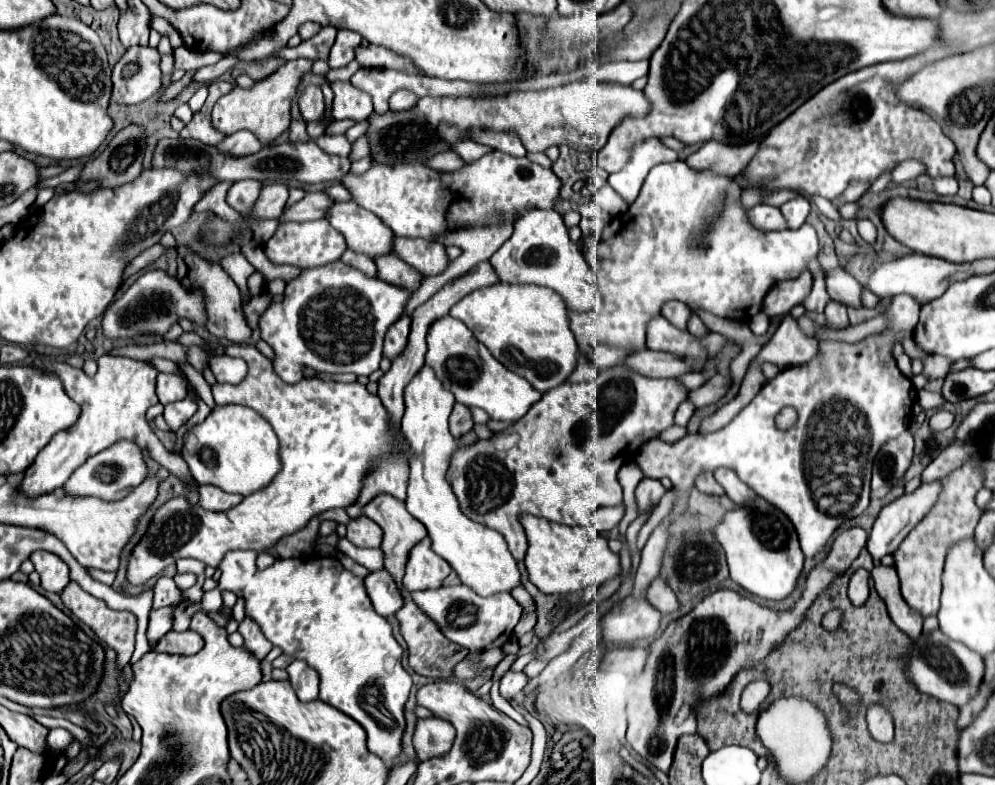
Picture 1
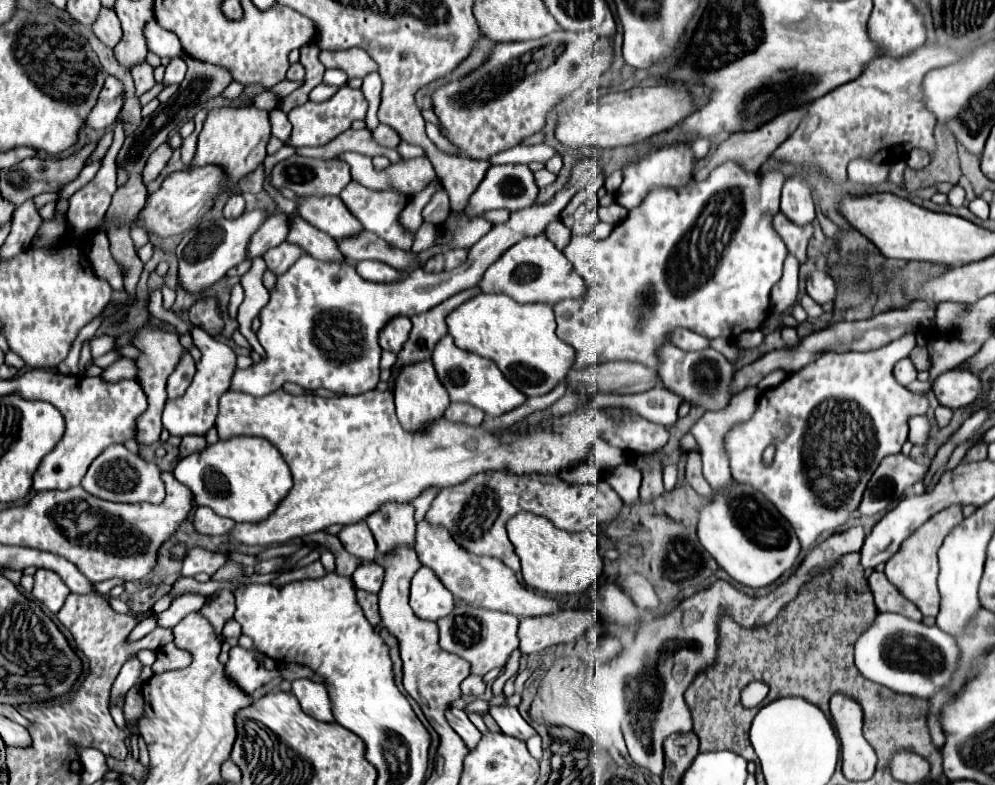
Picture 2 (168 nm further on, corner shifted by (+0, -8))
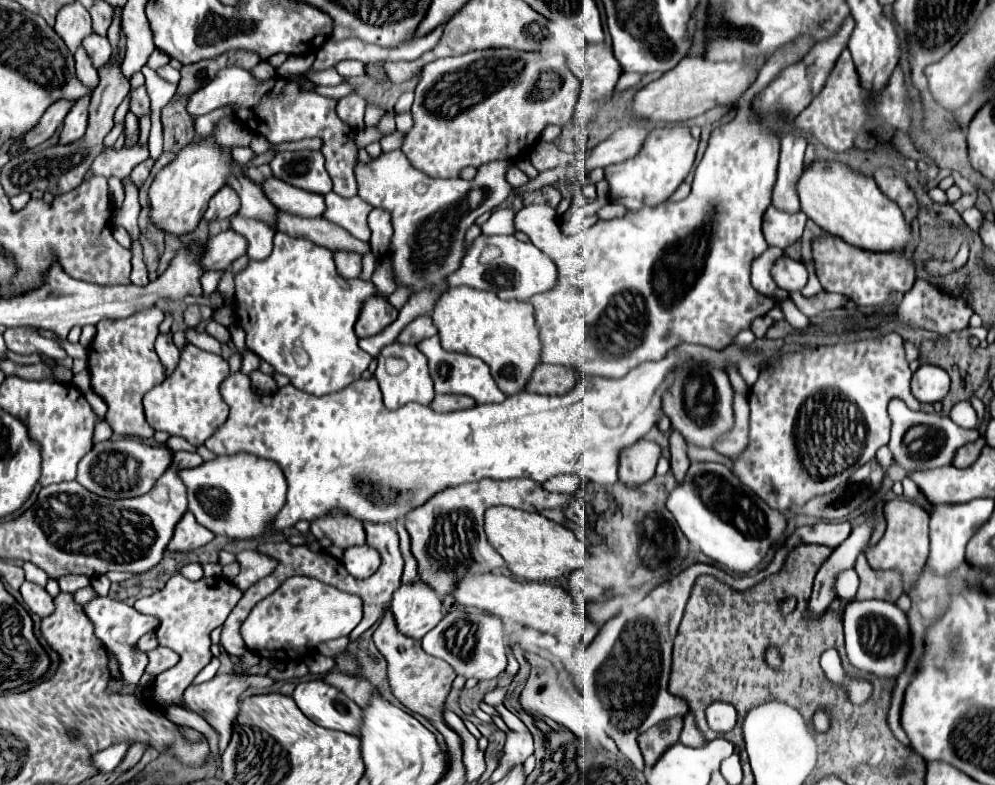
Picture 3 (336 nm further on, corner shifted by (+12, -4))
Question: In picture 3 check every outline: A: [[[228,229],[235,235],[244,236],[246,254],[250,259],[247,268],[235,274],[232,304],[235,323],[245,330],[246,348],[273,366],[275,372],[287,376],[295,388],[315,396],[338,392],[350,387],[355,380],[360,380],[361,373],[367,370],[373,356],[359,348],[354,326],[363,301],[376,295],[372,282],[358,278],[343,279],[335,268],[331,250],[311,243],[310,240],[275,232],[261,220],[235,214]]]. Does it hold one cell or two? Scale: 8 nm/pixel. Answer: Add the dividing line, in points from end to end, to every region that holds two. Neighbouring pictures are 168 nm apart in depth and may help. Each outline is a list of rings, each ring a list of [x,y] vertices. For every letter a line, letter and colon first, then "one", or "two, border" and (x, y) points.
A: two, border (275, 232), (273, 234), (271, 251), (262, 259), (250, 259)

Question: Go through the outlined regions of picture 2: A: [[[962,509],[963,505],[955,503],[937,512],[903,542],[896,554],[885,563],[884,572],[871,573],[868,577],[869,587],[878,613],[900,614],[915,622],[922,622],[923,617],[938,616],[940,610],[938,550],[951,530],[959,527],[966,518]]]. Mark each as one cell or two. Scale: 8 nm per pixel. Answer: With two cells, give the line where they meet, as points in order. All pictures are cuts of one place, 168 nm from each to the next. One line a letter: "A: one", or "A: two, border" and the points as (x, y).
A: two, border (884, 572), (886, 578), (923, 616)

